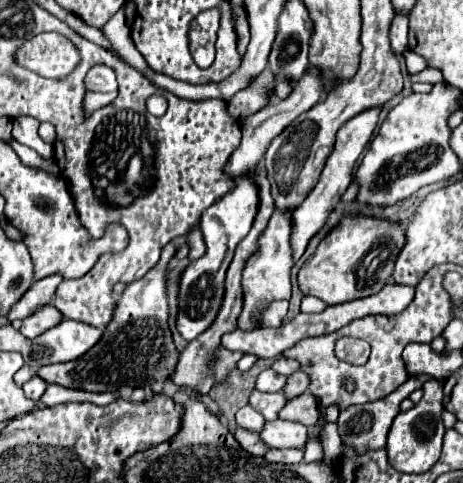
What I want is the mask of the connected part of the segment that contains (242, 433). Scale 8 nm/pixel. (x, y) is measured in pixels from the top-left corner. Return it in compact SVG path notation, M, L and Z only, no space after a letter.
M238 428L236 432L236 440L240 442L240 446L244 446L244 450L248 450L254 456L264 456L268 452L268 446L260 440L258 432L250 432L244 428Z

